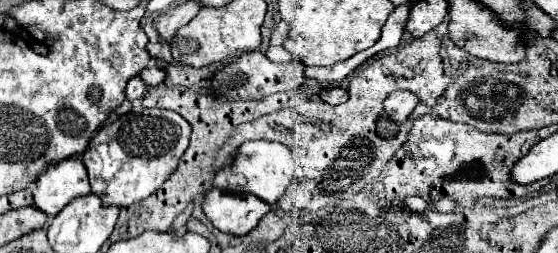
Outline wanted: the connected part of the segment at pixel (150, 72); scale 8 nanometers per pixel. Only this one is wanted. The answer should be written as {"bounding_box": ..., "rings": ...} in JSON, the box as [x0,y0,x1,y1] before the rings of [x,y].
{"bounding_box":[141,65,165,87],"rings":[[[149,65],[149,67],[145,67],[145,69],[141,71],[141,79],[143,79],[149,87],[157,87],[159,83],[165,81],[165,71],[163,71],[161,67],[157,67],[157,65]]]}

